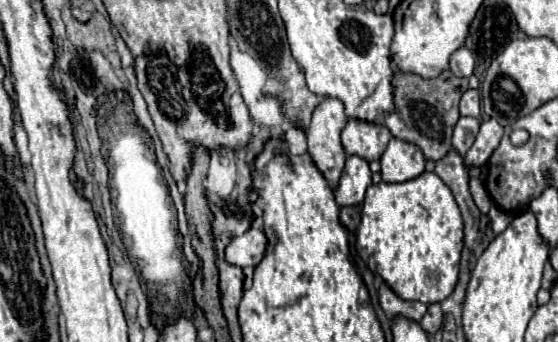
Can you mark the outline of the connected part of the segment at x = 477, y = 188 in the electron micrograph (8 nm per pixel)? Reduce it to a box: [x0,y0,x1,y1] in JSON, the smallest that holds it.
[468,165,492,215]

